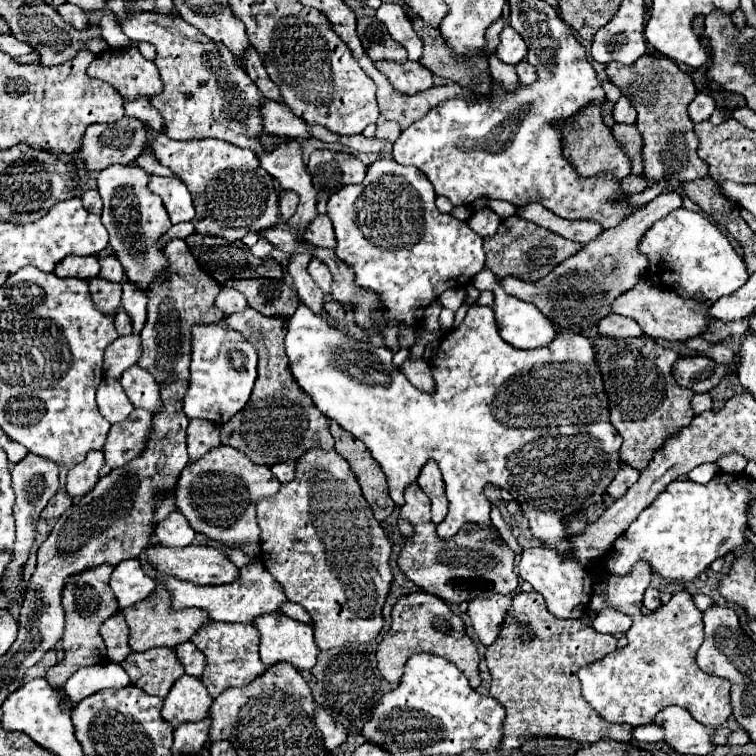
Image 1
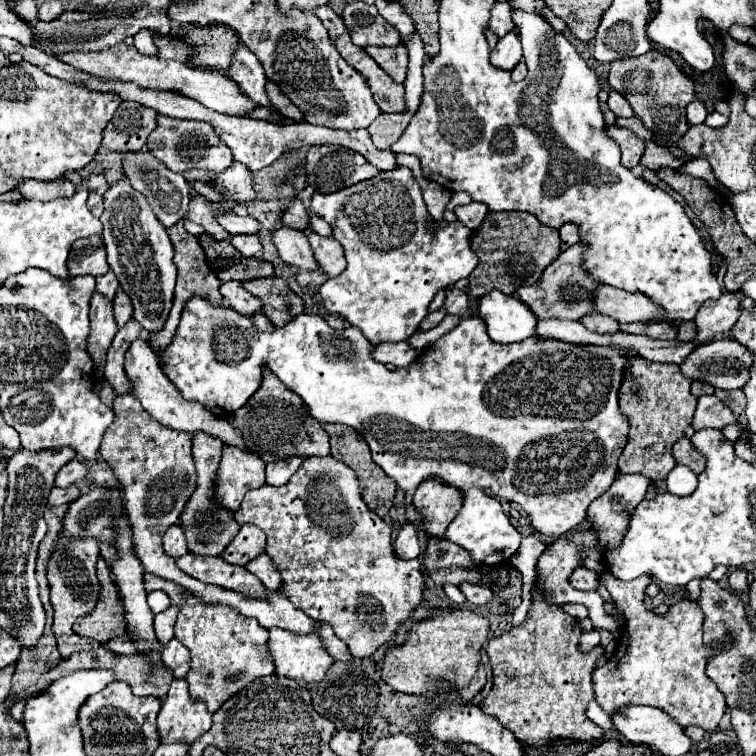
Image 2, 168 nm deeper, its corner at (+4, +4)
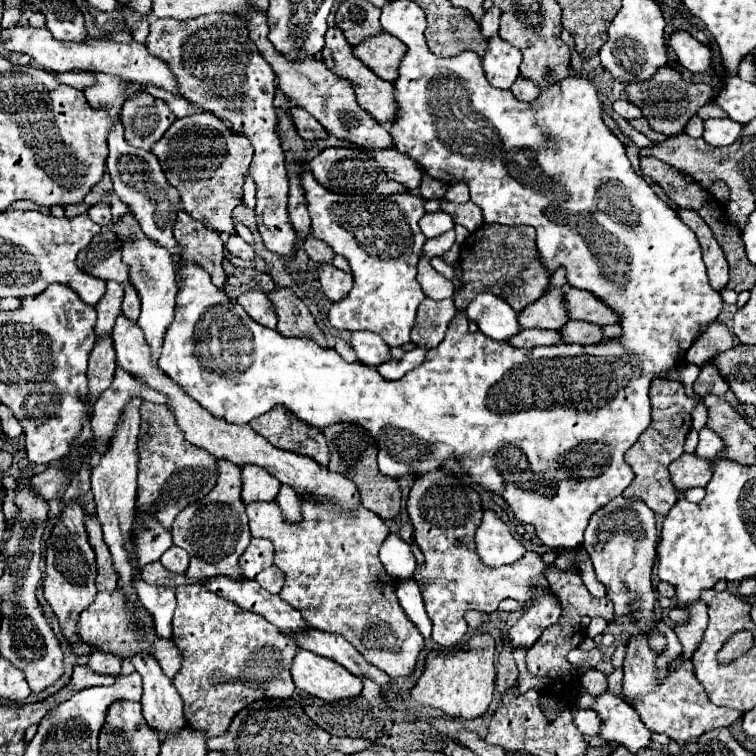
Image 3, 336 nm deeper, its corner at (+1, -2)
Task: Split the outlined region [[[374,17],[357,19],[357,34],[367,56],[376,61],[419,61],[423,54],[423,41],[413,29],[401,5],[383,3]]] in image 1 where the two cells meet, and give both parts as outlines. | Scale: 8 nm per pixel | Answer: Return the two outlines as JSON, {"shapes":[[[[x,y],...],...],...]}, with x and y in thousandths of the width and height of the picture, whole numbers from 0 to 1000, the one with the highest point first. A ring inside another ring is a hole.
{"shapes":[[[[507,4],[496,20],[513,37],[516,48],[534,61],[540,79],[554,81],[560,71],[560,54],[546,38],[530,7]]],[[[497,21],[472,25],[472,45],[492,82],[540,79],[534,61],[516,48],[513,37]]]]}

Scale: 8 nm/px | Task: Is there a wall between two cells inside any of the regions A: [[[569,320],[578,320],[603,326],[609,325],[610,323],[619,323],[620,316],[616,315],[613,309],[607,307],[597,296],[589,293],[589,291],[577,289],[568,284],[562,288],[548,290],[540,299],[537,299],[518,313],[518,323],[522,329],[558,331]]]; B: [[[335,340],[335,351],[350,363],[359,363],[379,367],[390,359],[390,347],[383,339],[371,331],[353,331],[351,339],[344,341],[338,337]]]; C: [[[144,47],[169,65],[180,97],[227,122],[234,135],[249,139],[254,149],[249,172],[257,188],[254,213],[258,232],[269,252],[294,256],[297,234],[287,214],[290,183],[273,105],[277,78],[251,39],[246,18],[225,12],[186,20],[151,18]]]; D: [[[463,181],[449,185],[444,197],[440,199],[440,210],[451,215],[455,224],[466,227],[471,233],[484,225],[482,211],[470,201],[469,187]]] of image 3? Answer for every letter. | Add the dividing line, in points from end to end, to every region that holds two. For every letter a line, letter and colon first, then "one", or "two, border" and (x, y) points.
A: two, border (562, 288), (563, 306), (570, 319)
B: two, border (348, 341), (356, 357), (362, 363)
C: one
D: two, border (442, 199), (458, 203), (469, 200)

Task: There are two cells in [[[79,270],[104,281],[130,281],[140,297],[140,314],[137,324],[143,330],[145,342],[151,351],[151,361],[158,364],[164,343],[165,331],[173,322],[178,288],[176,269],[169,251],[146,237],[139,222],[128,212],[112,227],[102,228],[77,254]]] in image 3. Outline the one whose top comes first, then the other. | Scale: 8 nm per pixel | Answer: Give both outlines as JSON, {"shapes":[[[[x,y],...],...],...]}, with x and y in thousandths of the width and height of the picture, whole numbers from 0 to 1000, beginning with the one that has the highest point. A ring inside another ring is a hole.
{"shapes":[[[[173,280],[165,283],[147,302],[161,321],[163,347],[169,351],[169,372],[184,388],[185,415],[180,426],[189,437],[192,452],[200,464],[200,478],[209,481],[218,438],[221,438],[230,421],[233,390],[235,388],[231,348],[221,329],[210,327],[193,313],[184,299],[184,294]]],[[[147,300],[135,302],[102,336],[104,357],[138,372],[169,372],[169,351],[163,347],[161,321]]]]}

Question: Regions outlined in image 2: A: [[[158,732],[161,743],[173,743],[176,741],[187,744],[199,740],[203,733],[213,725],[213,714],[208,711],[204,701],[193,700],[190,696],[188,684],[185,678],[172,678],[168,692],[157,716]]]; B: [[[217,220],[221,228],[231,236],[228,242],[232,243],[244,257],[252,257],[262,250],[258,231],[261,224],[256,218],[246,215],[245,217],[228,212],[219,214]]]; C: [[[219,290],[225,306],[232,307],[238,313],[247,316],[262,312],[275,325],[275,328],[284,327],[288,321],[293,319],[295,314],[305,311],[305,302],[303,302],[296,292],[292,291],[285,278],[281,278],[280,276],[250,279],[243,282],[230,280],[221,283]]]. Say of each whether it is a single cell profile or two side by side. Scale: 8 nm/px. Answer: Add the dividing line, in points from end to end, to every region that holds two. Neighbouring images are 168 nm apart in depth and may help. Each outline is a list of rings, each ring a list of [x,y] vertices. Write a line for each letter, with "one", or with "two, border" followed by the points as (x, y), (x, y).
A: one
B: two, border (257, 234), (238, 233), (230, 235)
C: two, border (241, 282), (241, 285), (261, 303), (261, 311)

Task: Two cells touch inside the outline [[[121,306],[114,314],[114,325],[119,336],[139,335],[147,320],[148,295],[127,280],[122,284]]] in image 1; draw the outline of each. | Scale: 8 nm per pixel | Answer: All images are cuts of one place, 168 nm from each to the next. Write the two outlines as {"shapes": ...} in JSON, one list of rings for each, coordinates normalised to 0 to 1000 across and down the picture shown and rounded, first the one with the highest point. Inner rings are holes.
{"shapes":[[[[168,370],[163,372],[161,381],[160,405],[172,417],[176,442],[184,443],[194,423],[196,390],[171,376]]],[[[157,405],[155,414],[151,415],[151,430],[157,444],[176,442],[175,423],[161,405]]]]}

